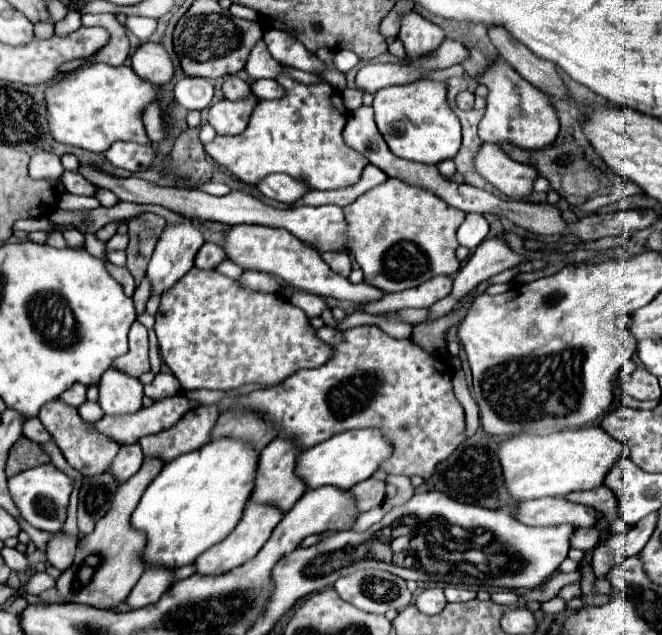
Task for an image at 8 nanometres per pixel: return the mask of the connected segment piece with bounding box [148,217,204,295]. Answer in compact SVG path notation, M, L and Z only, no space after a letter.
M186 219L182 223L166 223L156 247L154 247L154 255L150 259L148 265L148 277L152 279L152 293L162 295L166 289L170 289L186 271L190 271L190 267L194 265L194 255L198 251L198 247L202 247L204 237L198 229L198 225L194 225L192 219Z

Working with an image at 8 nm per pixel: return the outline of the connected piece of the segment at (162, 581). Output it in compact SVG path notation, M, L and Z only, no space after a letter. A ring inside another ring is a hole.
M146 567L140 581L134 585L130 595L126 597L128 609L140 609L146 605L152 605L160 599L160 595L170 587L172 571L162 567Z

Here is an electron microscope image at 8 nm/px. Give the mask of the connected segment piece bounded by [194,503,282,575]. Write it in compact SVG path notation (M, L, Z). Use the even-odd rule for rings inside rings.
M248 503L244 513L242 513L242 519L240 523L234 527L234 531L224 539L220 541L218 545L210 547L208 551L204 551L196 561L196 573L198 575L224 575L228 571L232 571L234 567L240 567L244 565L246 561L250 561L260 549L262 545L268 541L272 529L278 525L278 521L282 519L282 513L270 505L258 505L258 503Z

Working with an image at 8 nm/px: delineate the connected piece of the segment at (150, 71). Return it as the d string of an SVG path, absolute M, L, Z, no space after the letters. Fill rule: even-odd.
M142 43L132 55L132 69L154 85L166 85L174 75L174 65L160 43Z

